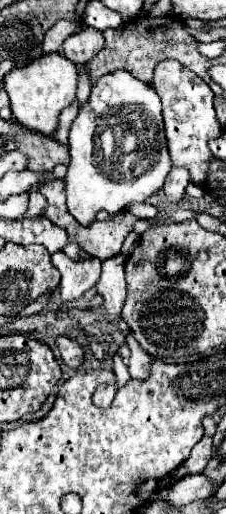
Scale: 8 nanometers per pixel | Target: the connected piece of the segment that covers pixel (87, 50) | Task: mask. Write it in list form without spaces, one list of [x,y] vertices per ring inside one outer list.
[[[87,27],[81,33],[65,39],[63,55],[67,59],[71,59],[75,65],[83,65],[93,55],[97,55],[97,51],[101,51],[101,47],[103,47],[103,33],[99,29]]]

